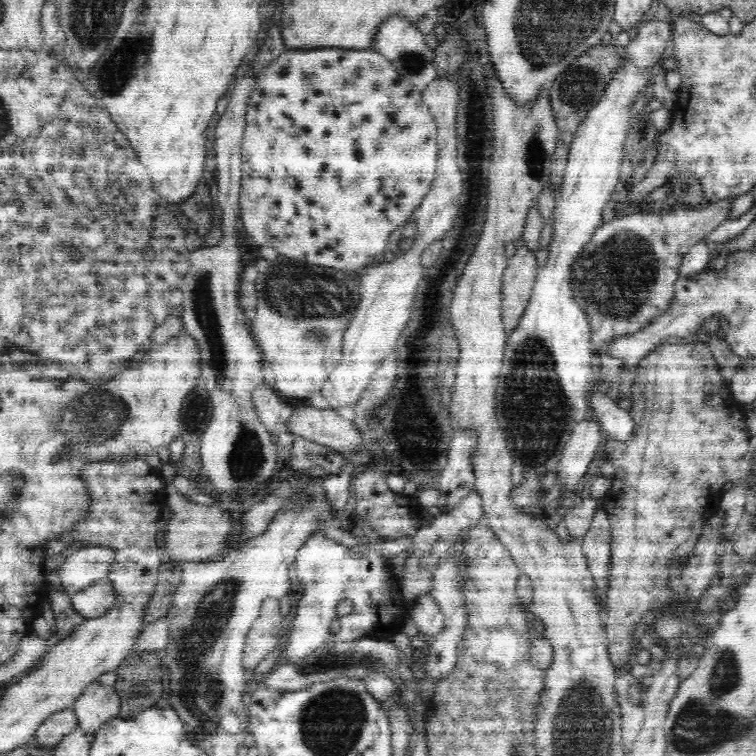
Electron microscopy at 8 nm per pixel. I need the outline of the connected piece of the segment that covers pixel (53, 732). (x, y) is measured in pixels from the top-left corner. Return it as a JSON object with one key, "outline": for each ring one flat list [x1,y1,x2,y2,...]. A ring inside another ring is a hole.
{"outline":[[72,707,51,714,35,733,33,744,37,746,56,746,66,734,78,727,78,719]]}

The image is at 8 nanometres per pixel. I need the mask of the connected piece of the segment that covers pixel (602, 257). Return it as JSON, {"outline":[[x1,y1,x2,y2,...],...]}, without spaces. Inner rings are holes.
{"outline":[[724,198,716,202,707,202,702,209,682,209,675,204,668,212,659,214,644,212,640,207,629,208,626,214,616,216,608,224,602,224,590,242,584,246,580,256,572,266,572,295,576,303,586,311,590,319,591,343,594,350,605,352,609,340,626,335,634,335,652,324,656,318,668,310,675,294,676,280,680,274,680,262,684,254,702,241,702,238,727,220,731,203,736,198]]}

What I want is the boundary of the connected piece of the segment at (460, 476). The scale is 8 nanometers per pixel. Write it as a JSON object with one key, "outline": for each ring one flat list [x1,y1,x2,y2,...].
{"outline":[[457,430,448,448,448,462,438,480,438,490,446,497,444,512,456,506,462,498,475,494,476,475,474,475,473,458,477,450,477,432,473,430]]}

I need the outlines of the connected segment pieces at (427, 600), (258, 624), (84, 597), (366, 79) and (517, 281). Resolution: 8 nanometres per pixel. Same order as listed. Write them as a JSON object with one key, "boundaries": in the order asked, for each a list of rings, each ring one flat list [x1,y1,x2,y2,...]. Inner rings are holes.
{"boundaries":[[[430,594,417,597,411,604,408,615,415,620,419,632,427,635,440,633,446,622,440,605]],[[267,598,264,600,260,608,260,616,256,618,256,622,252,624,252,628,248,630,248,634,246,635,242,658,244,668,254,669,261,660,264,660,264,658,270,654,270,652,276,651,275,646,279,643,278,636,280,636,283,618,284,614,279,609,278,598]],[[100,580,75,593,72,597,72,607,80,615,88,618,104,616,116,604,116,591,112,583]],[[372,48,286,49,259,75,246,109,246,126,241,142,243,175,239,196,240,221,247,234,259,246,270,245,280,254,288,258,296,258,296,262,305,261,312,265,320,264,320,266,338,270,362,272,368,264,382,262,383,254,386,252,386,241,390,238,390,234,412,222,412,214,422,204,432,180,436,177,438,148,437,126,428,105,422,100,422,93,412,83,400,77,394,65,379,52]],[[522,238,515,242,516,252,508,259,503,274,502,286,502,323,508,334,524,314,533,291,539,266,536,256,526,248]]]}

